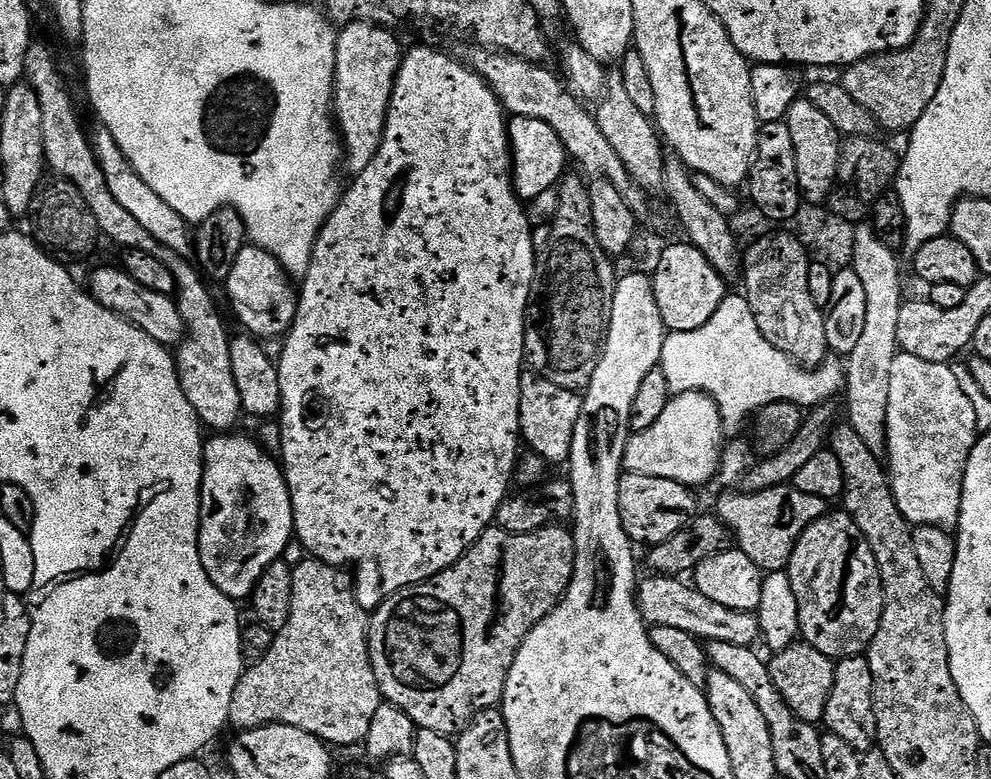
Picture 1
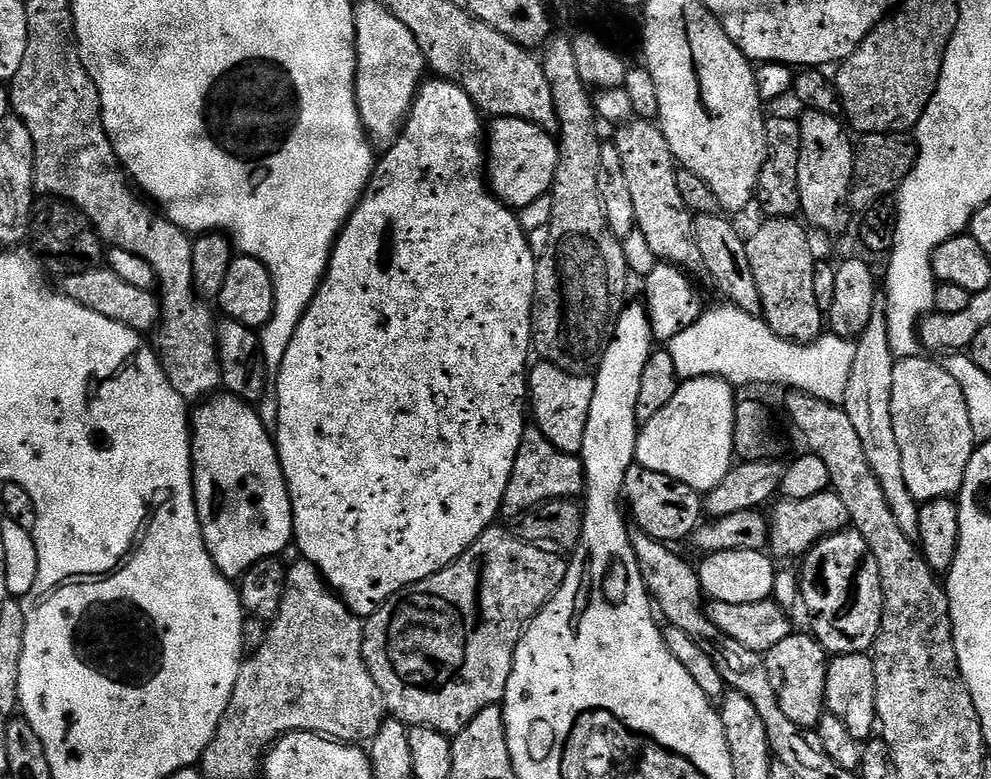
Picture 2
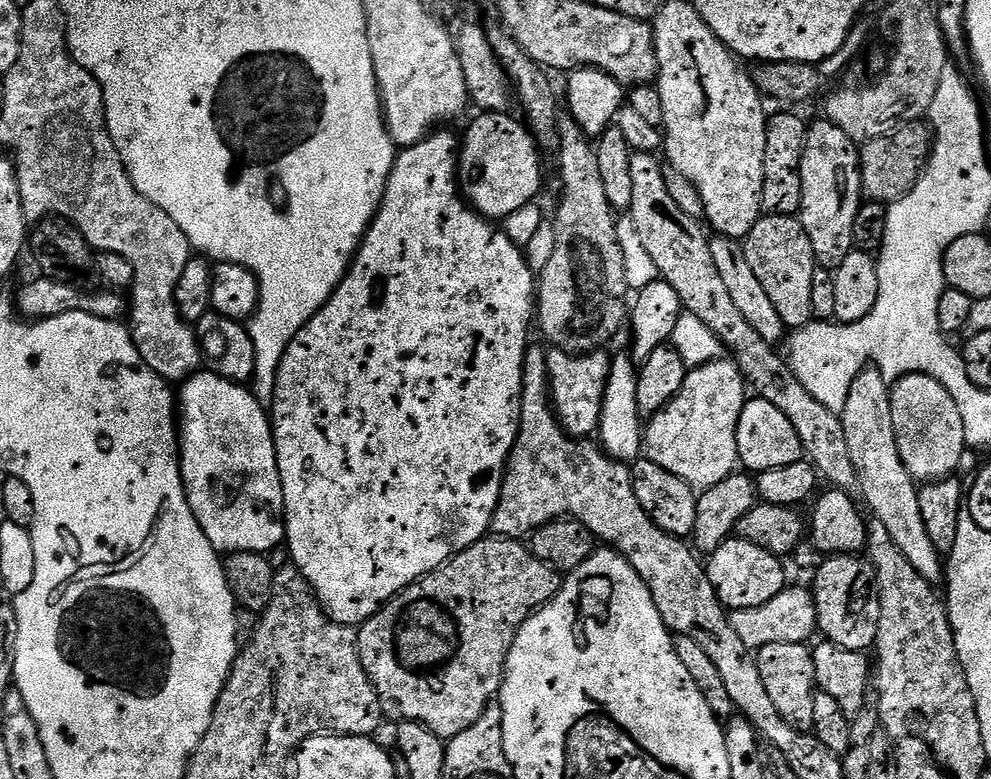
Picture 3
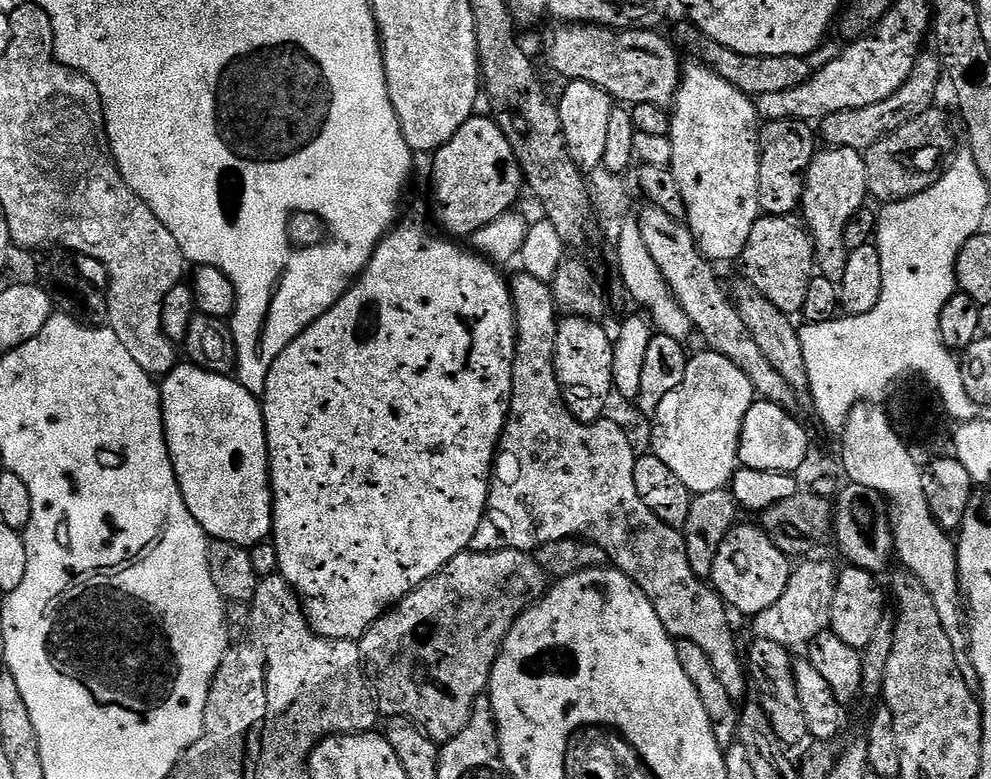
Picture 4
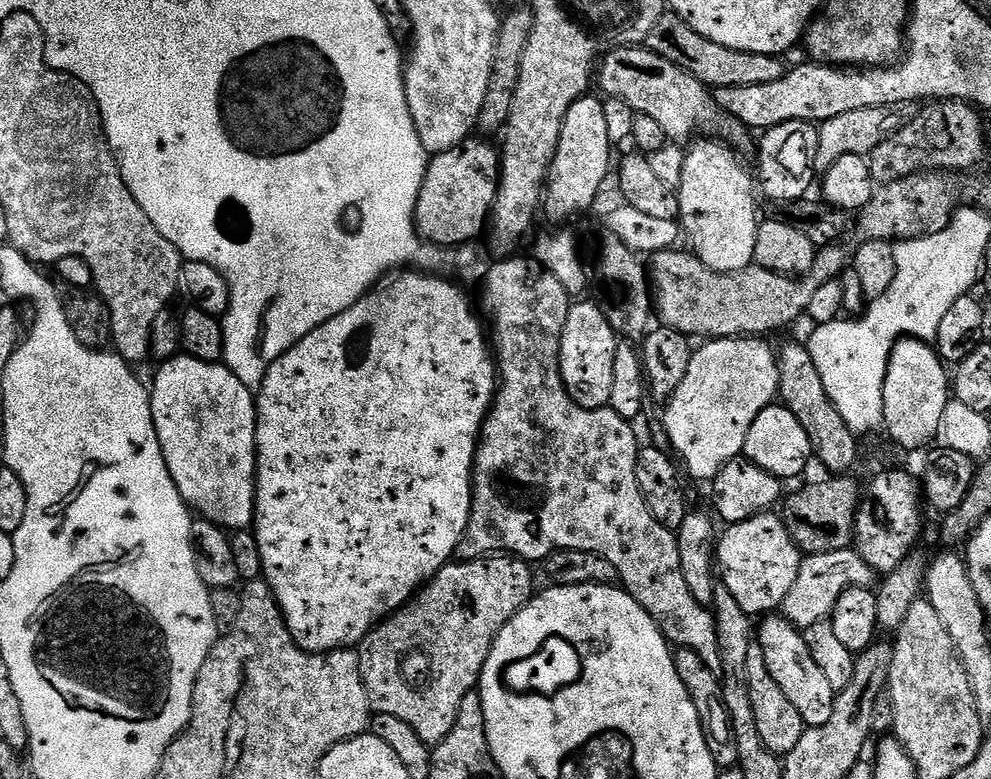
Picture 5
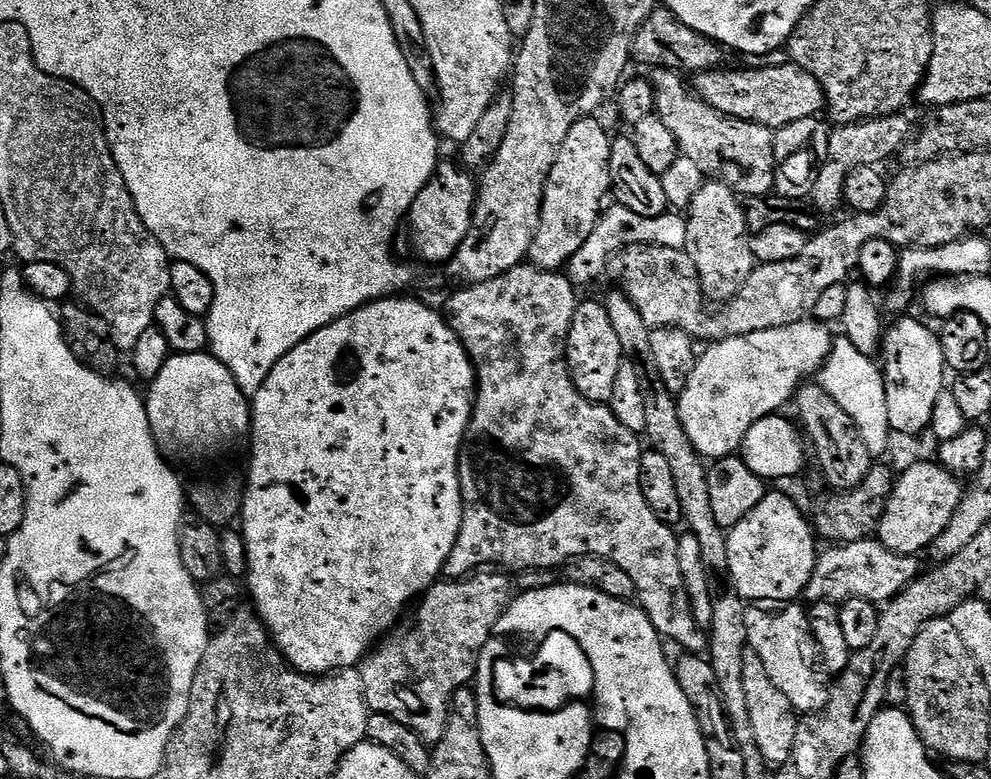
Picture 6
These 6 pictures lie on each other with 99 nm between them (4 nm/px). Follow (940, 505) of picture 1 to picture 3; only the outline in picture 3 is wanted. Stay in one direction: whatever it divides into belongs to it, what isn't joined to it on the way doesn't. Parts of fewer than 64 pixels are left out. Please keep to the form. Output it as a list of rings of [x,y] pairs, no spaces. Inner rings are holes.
[[[910,374],[891,385],[892,425],[898,454],[913,481],[931,482],[951,477],[966,453],[964,423],[950,394],[937,380]]]

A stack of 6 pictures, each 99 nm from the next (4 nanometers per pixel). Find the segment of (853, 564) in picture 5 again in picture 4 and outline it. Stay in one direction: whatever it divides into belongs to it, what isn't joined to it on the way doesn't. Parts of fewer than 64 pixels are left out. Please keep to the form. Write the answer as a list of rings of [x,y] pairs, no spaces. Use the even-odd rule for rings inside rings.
[[[808,558],[791,569],[786,590],[782,590],[782,598],[774,602],[766,610],[762,610],[751,621],[755,639],[766,642],[778,642],[789,650],[803,649],[812,643],[812,639],[822,631],[821,620],[828,615],[832,589],[836,586],[837,569],[832,569],[824,560]]]

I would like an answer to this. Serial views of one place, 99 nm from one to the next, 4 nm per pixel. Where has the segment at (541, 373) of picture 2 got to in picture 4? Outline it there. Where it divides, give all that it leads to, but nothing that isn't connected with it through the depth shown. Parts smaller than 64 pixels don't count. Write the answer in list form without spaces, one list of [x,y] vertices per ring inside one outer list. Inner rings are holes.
[[[569,316],[559,321],[556,330],[556,382],[560,385],[560,394],[564,397],[564,406],[568,413],[583,424],[593,424],[605,415],[608,395],[613,395],[612,385],[612,349],[613,337],[596,320],[585,320],[578,316]]]

